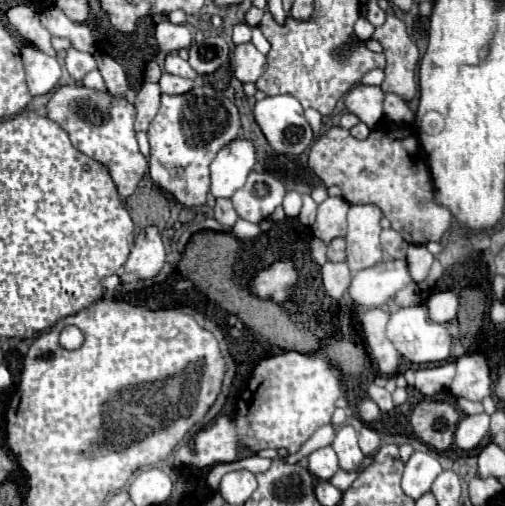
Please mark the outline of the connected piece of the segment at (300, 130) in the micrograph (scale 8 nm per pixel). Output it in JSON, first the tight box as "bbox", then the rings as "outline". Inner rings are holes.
{"bbox":[254,93,312,155],"outline":[[[290,93],[256,101],[254,117],[270,147],[278,153],[300,155],[312,143],[312,129],[304,119],[304,109]]]}

